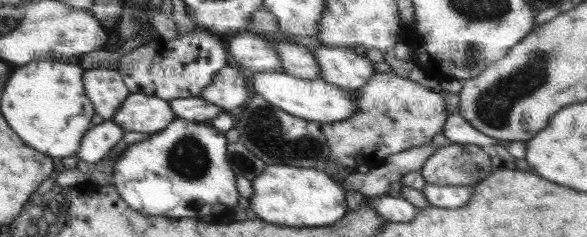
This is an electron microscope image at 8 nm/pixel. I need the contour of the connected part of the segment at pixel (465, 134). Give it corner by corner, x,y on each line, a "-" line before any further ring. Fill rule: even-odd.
454,114
446,117
443,134
449,142
472,143
491,149
498,144
498,139
476,130
462,115

